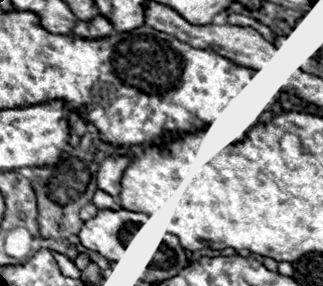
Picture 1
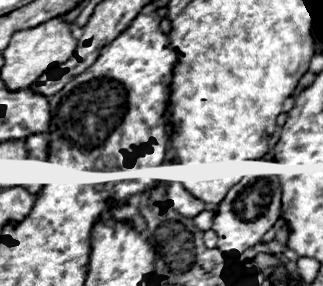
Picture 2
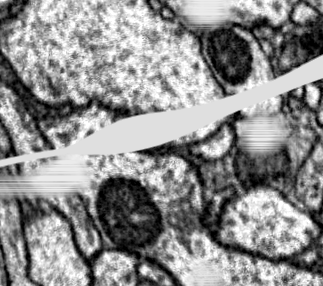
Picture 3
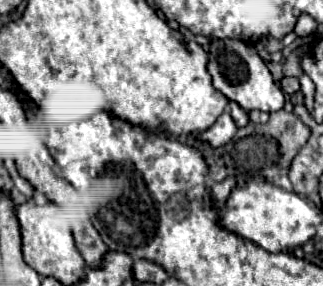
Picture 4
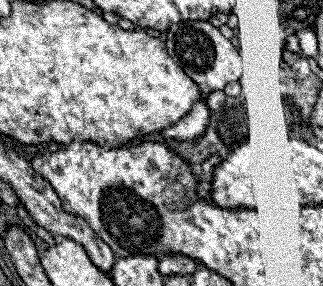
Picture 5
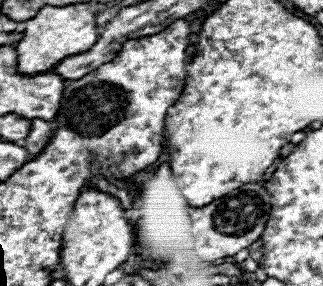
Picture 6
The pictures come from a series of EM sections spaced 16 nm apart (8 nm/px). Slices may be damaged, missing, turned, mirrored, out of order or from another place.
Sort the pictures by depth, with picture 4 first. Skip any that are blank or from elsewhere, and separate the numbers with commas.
4, 1, 2, 3, 5, 6

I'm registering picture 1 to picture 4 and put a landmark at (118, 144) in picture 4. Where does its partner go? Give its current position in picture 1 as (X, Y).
(184, 106)

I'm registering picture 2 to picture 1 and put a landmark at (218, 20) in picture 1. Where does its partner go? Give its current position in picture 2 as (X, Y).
(78, 33)

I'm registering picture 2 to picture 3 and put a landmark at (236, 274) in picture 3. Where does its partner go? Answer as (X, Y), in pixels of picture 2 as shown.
(65, 253)

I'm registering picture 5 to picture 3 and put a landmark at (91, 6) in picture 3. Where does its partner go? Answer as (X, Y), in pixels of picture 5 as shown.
(39, 41)

